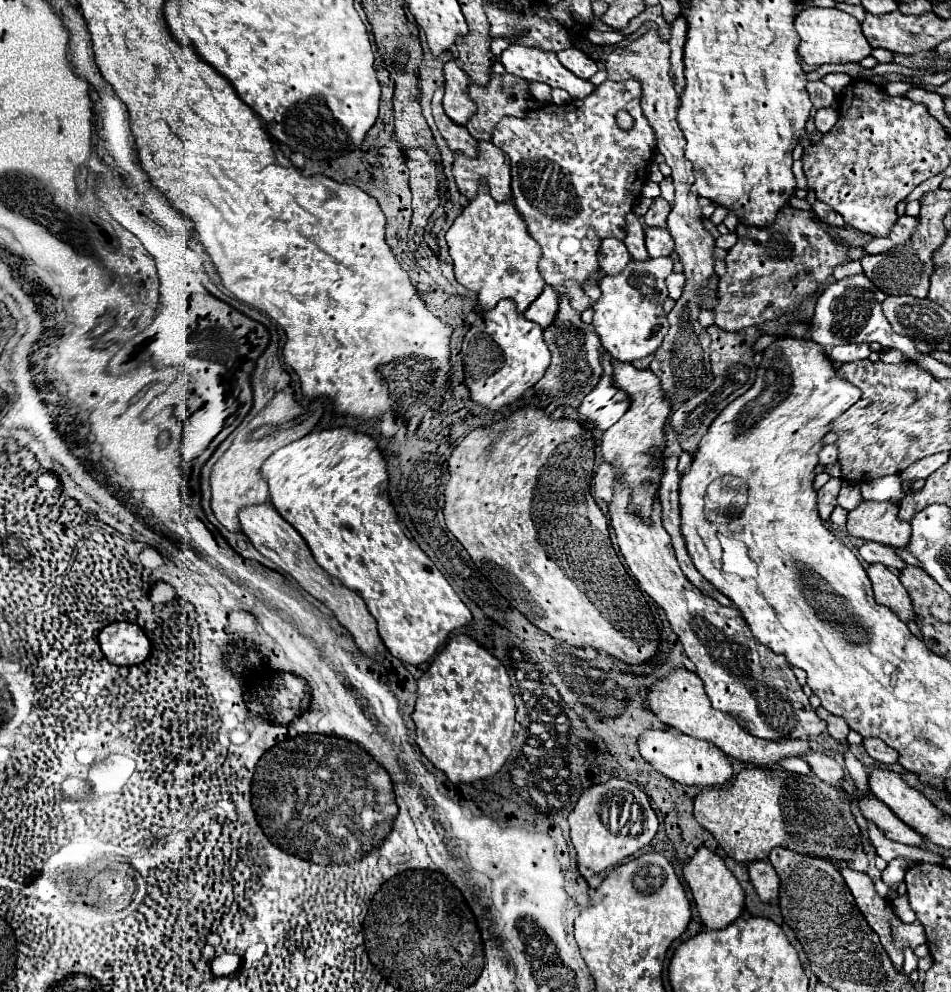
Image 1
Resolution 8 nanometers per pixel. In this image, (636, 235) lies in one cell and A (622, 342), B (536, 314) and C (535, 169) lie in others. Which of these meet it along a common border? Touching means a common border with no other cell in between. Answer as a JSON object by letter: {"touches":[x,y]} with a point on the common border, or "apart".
{"A":{"touches":[640,260]},"B":"apart","C":{"touches":[625,223]}}

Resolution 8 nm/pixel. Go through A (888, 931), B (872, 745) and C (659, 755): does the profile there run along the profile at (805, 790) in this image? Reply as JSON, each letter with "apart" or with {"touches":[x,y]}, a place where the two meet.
{"A":{"touches":[853,868]},"B":"apart","C":{"touches":[714,786]}}

